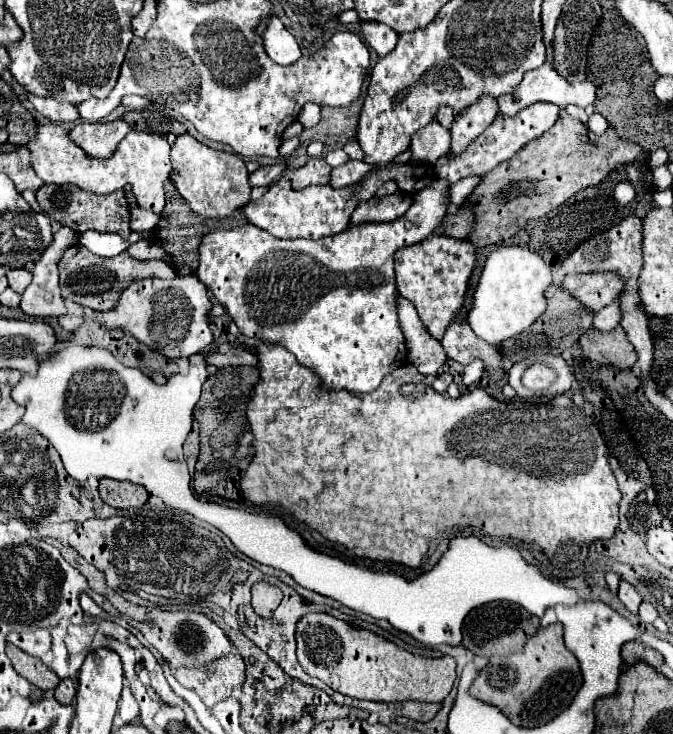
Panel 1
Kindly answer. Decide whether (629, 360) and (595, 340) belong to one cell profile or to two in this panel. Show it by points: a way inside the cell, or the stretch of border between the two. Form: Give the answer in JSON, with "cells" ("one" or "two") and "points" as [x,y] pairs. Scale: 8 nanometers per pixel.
{"cells":"one","points":[[613,344]]}

